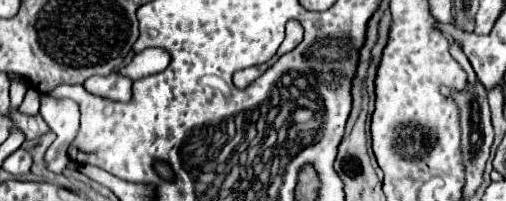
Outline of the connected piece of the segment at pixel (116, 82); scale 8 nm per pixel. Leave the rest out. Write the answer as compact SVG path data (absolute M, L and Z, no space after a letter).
M111 72L109 76L91 76L83 82L83 86L89 94L101 96L101 98L121 100L121 102L131 100L131 80L115 72Z

